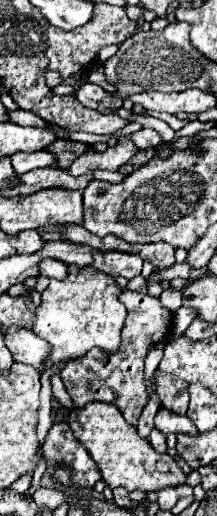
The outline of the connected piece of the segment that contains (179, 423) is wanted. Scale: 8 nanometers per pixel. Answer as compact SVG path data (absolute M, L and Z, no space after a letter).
M162 408L158 414L156 414L156 430L162 432L164 436L168 434L178 434L178 432L184 432L184 434L196 434L198 430L194 428L194 424L186 418L186 416L180 416L180 414L174 414L166 408Z

